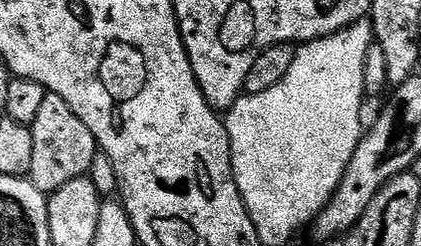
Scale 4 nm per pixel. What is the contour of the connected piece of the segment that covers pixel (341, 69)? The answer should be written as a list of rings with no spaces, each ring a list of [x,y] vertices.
[[[344,29],[316,41],[301,43],[297,49],[299,50],[298,56],[293,58],[288,70],[278,82],[264,90],[241,95],[225,113],[228,141],[232,146],[237,167],[242,168],[243,189],[246,191],[247,197],[254,200],[258,212],[262,212],[262,216],[266,216],[268,222],[273,224],[281,224],[280,222],[292,224],[295,216],[298,214],[300,214],[300,218],[308,218],[314,212],[314,208],[310,208],[310,206],[328,205],[336,192],[334,186],[341,185],[338,178],[340,178],[340,172],[342,172],[342,168],[344,168],[344,164],[346,164],[346,160],[350,156],[350,150],[352,150],[352,146],[356,142],[356,136],[354,136],[355,131],[350,128],[350,120],[340,120],[340,98],[346,98],[346,86],[368,85],[368,82],[362,78],[362,60],[368,54],[368,48],[365,48],[366,36],[362,32],[356,32],[358,31],[353,32],[351,29]]]

